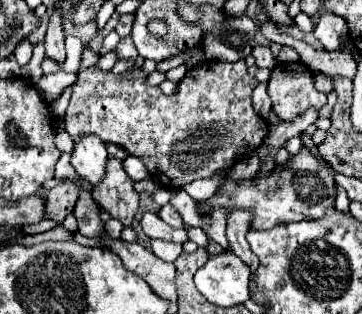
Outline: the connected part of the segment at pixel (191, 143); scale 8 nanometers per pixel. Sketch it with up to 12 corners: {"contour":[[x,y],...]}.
{"contour":[[245,60],[201,62],[175,94],[79,70],[65,130],[143,160],[163,188],[257,150]]}

